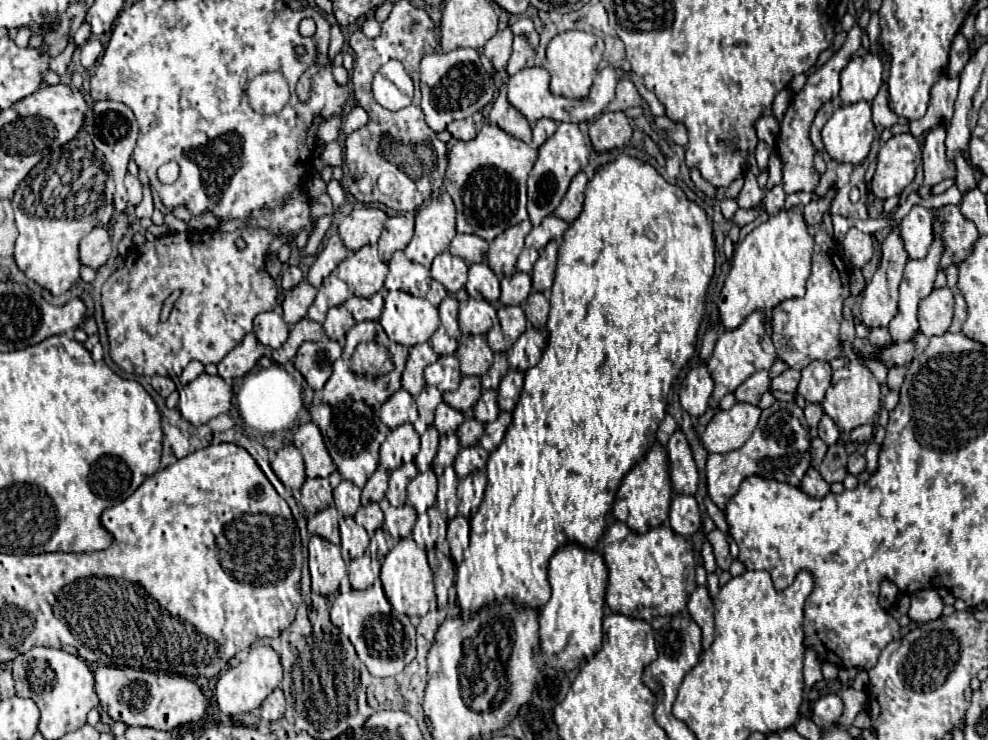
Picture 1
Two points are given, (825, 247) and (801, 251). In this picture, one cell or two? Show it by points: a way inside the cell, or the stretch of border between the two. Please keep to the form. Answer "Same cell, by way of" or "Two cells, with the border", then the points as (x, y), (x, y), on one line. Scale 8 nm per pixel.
Two cells, with the border (771, 312), (782, 301), (800, 298), (805, 295), (806, 283), (811, 273), (812, 255), (815, 245), (814, 232)

